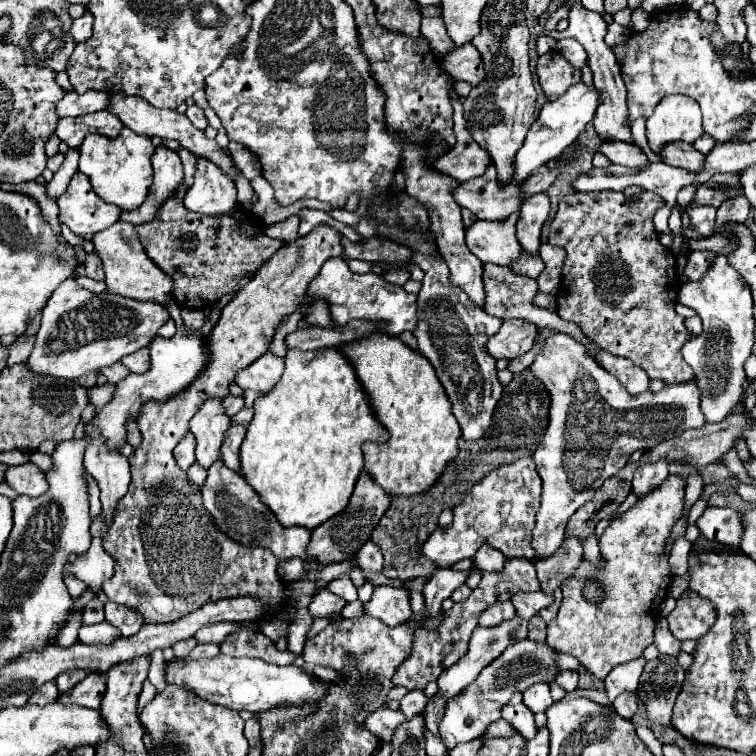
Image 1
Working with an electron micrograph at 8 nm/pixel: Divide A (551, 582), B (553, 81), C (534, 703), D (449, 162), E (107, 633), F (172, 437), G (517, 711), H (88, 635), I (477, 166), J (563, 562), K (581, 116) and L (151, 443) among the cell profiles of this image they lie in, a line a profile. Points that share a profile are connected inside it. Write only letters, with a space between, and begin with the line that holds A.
A J
B
C
D I
E H
F L
G
K

